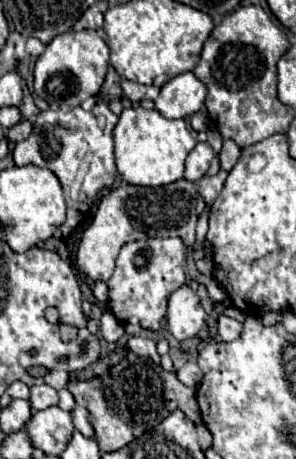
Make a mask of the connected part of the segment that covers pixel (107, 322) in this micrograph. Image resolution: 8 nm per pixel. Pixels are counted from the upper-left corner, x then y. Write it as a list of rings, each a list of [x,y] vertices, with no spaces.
[[[105,311],[103,317],[101,317],[101,333],[103,333],[103,337],[105,337],[107,341],[115,343],[115,341],[125,333],[125,331],[123,331],[123,323],[117,321],[111,311]]]

